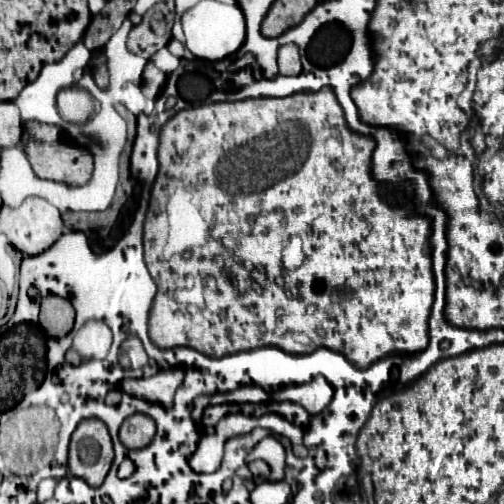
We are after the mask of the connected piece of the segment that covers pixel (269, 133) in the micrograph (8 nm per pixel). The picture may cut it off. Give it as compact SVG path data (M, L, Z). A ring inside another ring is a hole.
M329 86L285 98L215 102L177 112L161 128L159 174L145 218L145 264L157 284L157 294L149 312L151 342L161 350L189 346L211 358L223 358L261 346L279 346L283 352L291 354L311 354L317 348L329 348L343 354L357 368L367 368L389 354L423 352L429 344L427 318L435 296L429 248L431 220L419 216L411 200L397 208L391 206L391 192L383 194L383 184L371 174L375 146L371 136L353 134L349 130L343 108ZM185 176L201 176L201 184L207 184L207 194L201 194L201 214L209 214L209 218L217 222L217 226L213 226L217 234L211 234L205 246L193 248L193 254L173 256L165 262L165 206L179 180ZM293 234L301 236L309 262L295 272L281 270L279 286L279 250L283 250L287 238ZM243 238L261 238L267 254L273 250L273 256L269 254L271 270L265 272L265 276L257 270L257 264L249 260L251 256L245 250L247 244ZM197 274L201 274L201 278L195 282ZM207 276L217 280L217 292L205 286L203 280ZM307 306L315 306L315 312L307 314ZM317 328L323 328L325 336L319 336ZM297 334L305 334L309 344L297 340Z

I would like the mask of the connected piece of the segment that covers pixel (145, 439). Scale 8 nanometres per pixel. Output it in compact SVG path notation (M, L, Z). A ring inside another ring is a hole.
M133 414L133 416L125 418L125 422L121 424L119 440L129 450L145 448L153 440L155 432L157 432L157 426L155 426L153 418L149 418L147 414Z

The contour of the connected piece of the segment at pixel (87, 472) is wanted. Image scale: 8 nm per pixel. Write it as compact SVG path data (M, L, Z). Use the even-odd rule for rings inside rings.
M97 418L81 420L69 444L69 470L89 486L101 486L113 462L113 444L107 426Z

